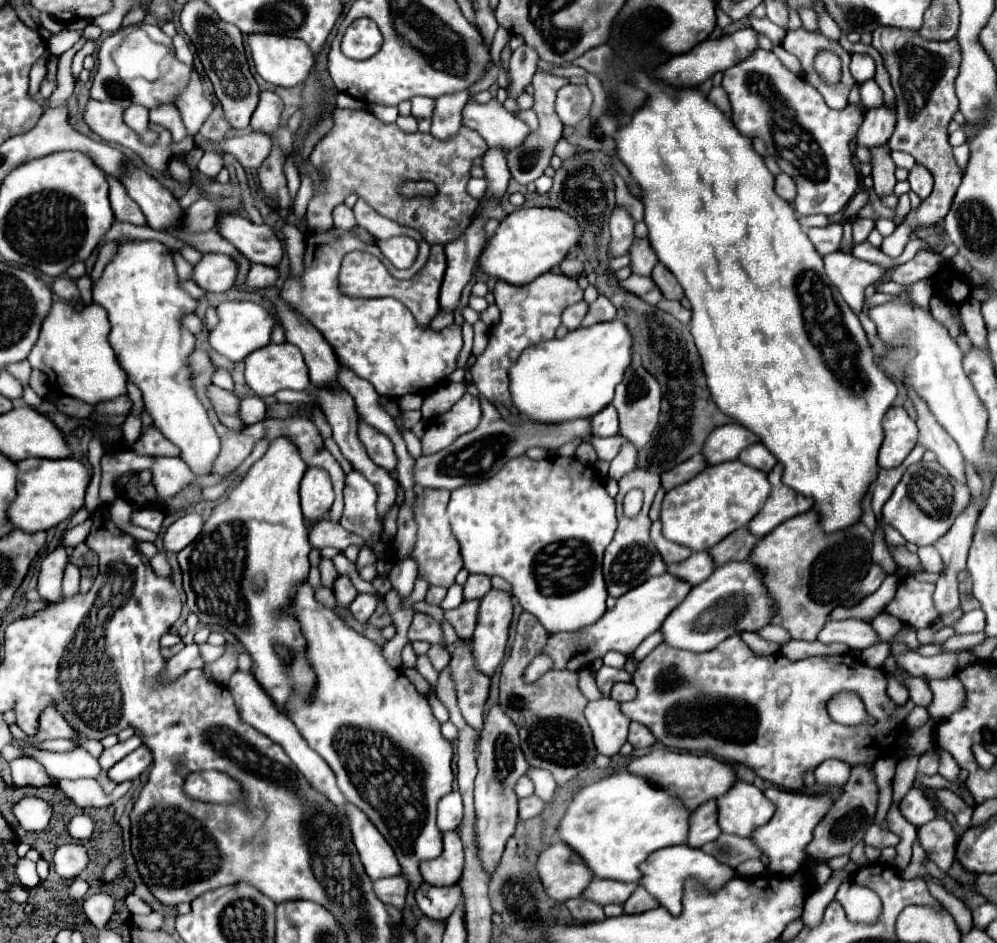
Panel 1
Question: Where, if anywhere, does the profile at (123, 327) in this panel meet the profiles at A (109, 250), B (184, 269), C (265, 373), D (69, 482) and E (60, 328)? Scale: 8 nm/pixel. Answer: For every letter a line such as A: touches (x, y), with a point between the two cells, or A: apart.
A: touches (108, 262)
B: touches (175, 266)
C: apart
D: apart
E: touches (109, 341)

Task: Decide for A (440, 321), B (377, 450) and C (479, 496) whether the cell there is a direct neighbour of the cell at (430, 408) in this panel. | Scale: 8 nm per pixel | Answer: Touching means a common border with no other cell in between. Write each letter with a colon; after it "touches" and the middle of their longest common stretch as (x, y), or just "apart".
A: apart
B: apart
C: apart

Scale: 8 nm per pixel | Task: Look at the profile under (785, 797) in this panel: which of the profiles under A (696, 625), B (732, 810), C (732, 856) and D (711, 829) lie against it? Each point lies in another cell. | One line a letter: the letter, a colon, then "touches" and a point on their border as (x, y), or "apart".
A: apart
B: touches (771, 817)
C: touches (758, 846)
D: apart

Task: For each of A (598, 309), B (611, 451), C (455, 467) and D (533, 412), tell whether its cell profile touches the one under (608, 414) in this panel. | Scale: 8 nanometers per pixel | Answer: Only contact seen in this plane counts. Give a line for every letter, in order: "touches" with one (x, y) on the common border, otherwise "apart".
A: apart
B: touches (606, 436)
C: touches (591, 427)
D: touches (601, 409)

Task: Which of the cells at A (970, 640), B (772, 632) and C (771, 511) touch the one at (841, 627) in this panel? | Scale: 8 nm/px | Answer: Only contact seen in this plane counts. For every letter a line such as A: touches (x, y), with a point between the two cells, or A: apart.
A: apart
B: apart
C: apart

